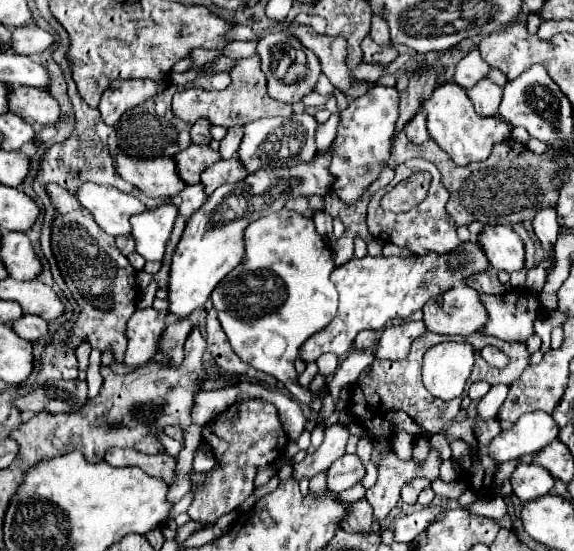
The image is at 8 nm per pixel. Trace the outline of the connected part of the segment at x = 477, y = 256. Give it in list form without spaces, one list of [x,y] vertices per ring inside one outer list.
[[[469,241],[469,243],[461,243],[459,249],[455,249],[453,253],[447,253],[447,255],[435,255],[435,253],[429,253],[425,257],[363,257],[363,259],[351,259],[347,261],[345,265],[337,267],[333,273],[331,273],[331,281],[335,283],[337,291],[339,291],[339,311],[335,315],[335,319],[319,333],[315,333],[311,339],[307,339],[307,343],[303,343],[301,351],[299,351],[299,357],[305,361],[305,363],[313,363],[317,361],[317,357],[321,353],[335,353],[335,355],[345,355],[349,353],[349,349],[353,347],[353,341],[355,341],[355,335],[361,331],[361,329],[373,329],[373,331],[381,331],[391,319],[395,317],[407,317],[409,313],[421,309],[429,299],[435,299],[439,295],[443,295],[445,291],[449,291],[453,287],[455,281],[461,281],[461,279],[467,279],[469,275],[473,273],[479,273],[479,271],[485,271],[489,267],[487,263],[487,257],[483,255],[481,247],[475,243],[475,241]]]

